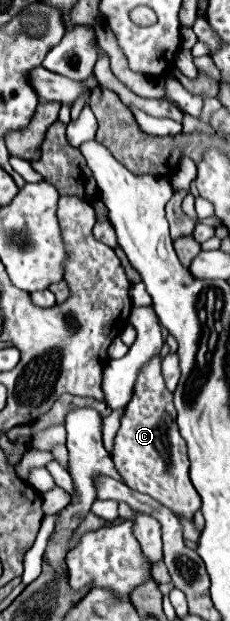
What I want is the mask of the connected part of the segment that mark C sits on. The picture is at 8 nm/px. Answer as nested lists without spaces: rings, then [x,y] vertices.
[[[152,358],[138,374],[134,396],[120,420],[112,460],[126,486],[152,496],[178,516],[192,518],[200,508],[202,500],[188,478],[190,460],[186,442],[180,436],[176,424],[174,394],[164,386],[164,378],[160,374],[160,358]]]

